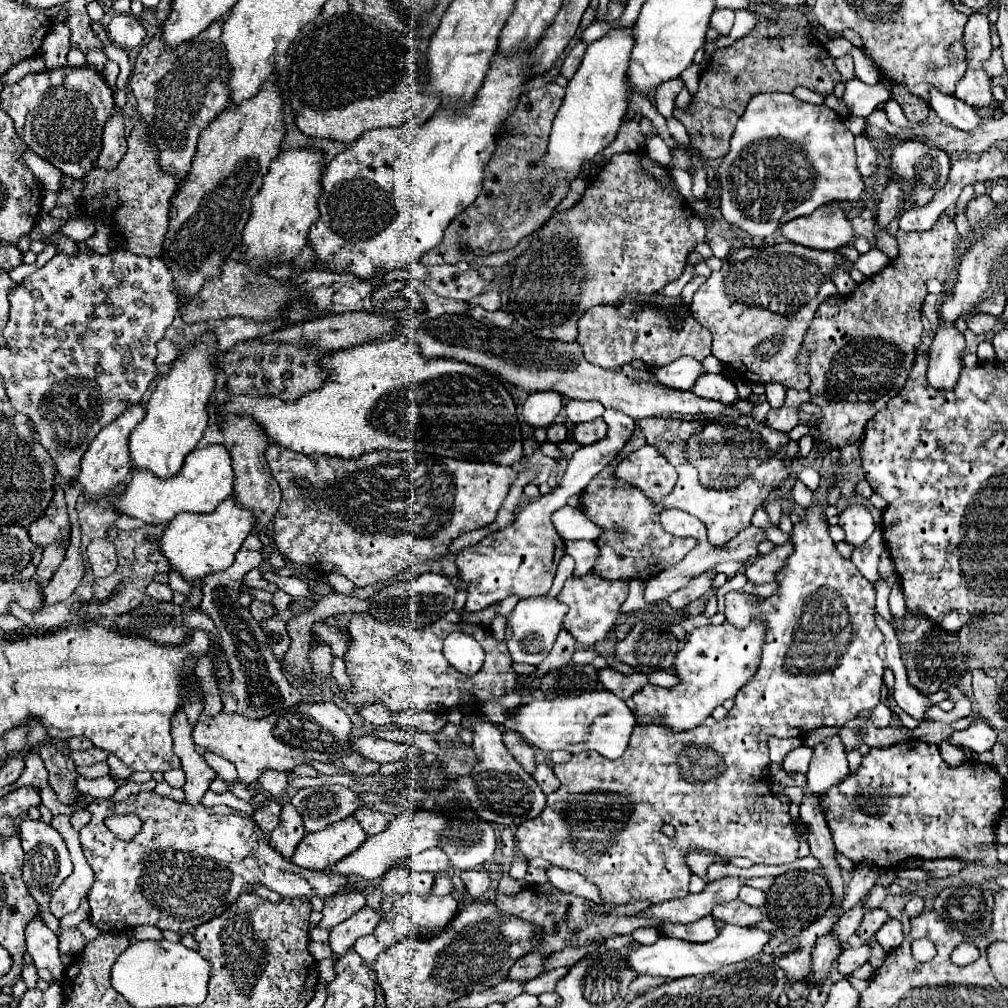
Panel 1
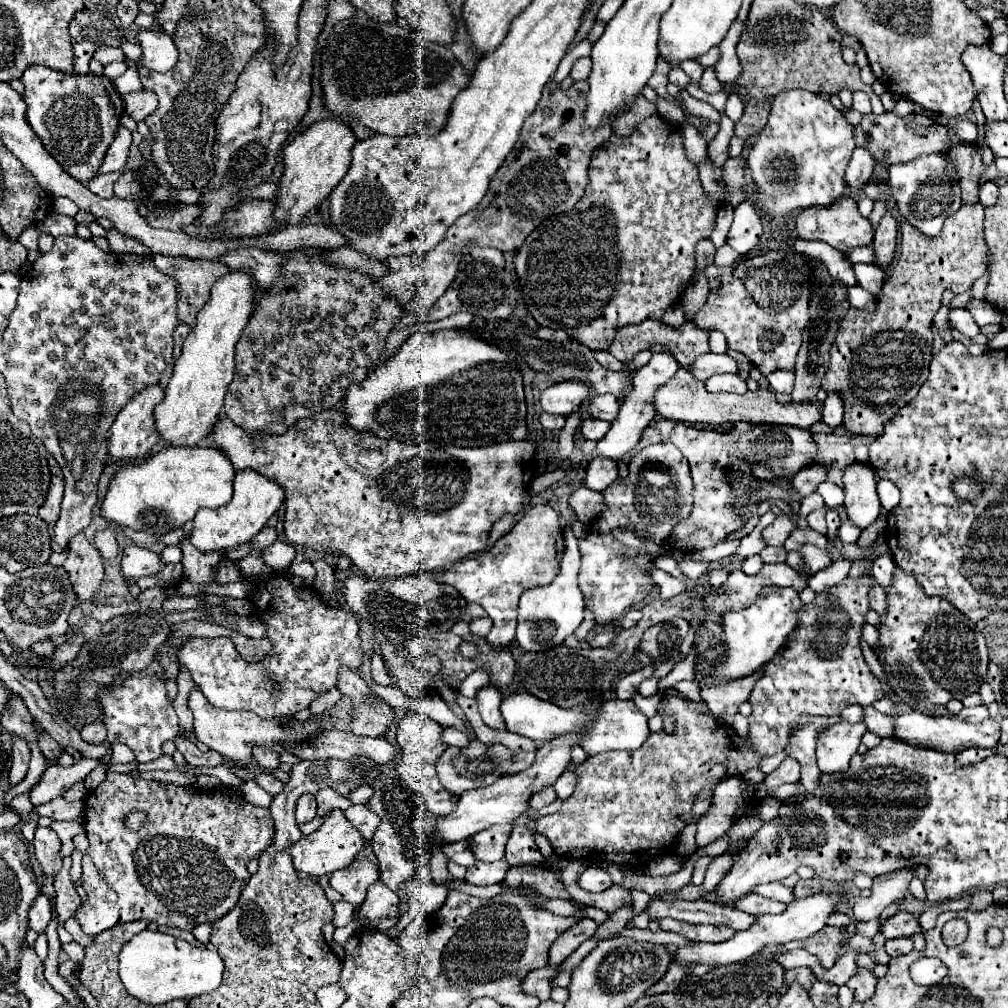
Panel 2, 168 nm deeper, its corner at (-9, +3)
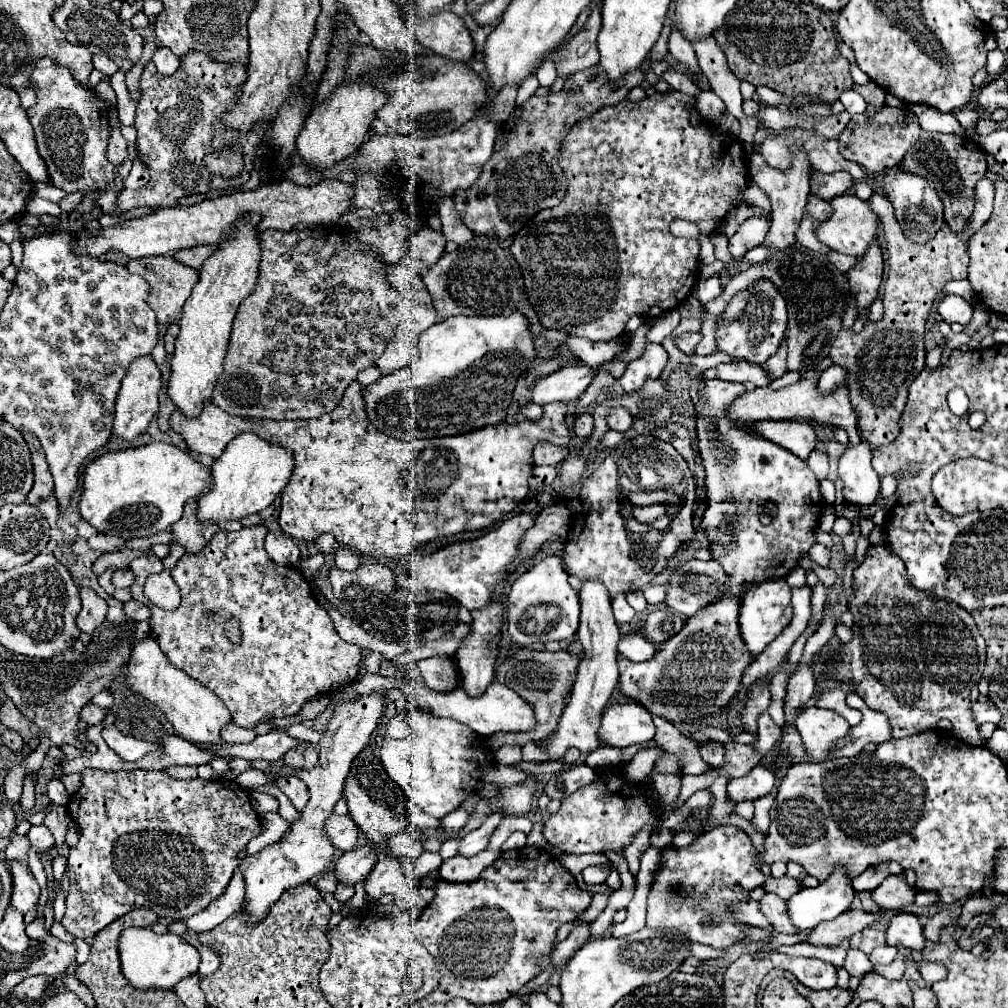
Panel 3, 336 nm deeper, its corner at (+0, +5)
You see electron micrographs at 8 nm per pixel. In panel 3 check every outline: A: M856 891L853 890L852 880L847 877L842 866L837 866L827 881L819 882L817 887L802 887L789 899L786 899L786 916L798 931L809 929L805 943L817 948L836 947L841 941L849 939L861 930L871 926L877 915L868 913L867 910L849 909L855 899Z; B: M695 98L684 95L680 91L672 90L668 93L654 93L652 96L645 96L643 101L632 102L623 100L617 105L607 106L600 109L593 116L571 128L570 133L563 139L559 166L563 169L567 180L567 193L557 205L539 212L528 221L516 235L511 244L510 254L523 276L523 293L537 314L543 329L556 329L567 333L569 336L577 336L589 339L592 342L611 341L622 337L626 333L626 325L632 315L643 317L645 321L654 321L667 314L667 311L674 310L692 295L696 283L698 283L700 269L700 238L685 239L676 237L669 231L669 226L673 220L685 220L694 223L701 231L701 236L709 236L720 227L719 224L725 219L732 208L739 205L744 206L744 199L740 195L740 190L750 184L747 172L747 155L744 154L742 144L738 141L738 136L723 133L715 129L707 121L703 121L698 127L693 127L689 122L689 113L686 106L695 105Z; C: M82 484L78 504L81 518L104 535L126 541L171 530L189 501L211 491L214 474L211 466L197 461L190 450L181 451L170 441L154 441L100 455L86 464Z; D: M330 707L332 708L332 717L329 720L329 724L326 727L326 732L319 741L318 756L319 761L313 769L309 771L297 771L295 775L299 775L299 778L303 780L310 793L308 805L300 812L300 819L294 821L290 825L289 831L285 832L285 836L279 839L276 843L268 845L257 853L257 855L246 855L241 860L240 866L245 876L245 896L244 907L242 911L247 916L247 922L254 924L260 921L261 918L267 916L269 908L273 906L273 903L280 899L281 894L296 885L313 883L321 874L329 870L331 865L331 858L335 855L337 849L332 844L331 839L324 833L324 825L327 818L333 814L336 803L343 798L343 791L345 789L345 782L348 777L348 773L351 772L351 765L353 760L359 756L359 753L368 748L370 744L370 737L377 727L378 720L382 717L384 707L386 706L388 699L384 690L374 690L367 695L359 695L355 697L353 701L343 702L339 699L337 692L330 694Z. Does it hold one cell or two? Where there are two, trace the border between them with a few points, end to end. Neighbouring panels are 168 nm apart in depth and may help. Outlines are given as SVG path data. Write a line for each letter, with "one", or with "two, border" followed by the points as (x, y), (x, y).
A: two, border (849, 909), (844, 910), (834, 918), (819, 922), (810, 930)
B: one
C: one
D: one

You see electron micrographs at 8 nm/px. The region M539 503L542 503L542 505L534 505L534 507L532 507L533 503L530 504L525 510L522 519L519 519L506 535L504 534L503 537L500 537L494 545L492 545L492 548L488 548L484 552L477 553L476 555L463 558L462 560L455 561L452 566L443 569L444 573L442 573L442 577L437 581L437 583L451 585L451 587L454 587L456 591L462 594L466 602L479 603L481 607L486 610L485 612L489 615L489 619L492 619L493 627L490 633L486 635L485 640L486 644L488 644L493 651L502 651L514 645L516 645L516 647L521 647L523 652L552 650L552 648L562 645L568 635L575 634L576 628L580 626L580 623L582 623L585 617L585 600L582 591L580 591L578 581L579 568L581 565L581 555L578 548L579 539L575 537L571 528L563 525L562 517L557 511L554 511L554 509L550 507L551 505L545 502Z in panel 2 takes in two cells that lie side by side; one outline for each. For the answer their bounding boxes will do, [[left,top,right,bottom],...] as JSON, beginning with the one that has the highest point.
[[437,502,564,651],[515,525,585,652]]

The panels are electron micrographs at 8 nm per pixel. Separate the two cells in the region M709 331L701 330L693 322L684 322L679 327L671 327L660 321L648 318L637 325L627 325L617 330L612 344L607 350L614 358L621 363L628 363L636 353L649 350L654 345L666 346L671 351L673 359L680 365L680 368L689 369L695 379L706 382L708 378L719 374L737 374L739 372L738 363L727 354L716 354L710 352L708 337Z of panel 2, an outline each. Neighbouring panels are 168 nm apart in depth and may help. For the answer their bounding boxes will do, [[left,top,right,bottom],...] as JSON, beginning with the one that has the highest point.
[[607,318,710,369],[689,352,738,382]]

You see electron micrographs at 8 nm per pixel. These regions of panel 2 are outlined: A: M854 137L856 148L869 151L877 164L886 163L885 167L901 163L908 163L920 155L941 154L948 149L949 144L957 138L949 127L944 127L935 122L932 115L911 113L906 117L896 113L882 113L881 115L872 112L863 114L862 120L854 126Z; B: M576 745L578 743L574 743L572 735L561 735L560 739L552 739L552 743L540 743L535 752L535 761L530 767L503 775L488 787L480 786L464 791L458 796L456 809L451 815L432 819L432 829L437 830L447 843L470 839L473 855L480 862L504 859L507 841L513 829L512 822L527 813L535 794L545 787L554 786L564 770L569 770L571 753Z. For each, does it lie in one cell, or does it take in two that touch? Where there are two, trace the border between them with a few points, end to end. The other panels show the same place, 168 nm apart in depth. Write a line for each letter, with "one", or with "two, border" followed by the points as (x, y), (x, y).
A: one
B: two, border (511, 824), (492, 824), (469, 838)

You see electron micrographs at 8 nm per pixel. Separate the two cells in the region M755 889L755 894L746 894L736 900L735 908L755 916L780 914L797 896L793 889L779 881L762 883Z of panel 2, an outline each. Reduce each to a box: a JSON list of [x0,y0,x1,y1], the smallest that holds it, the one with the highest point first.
[[756,881,797,904],[735,894,787,916]]

